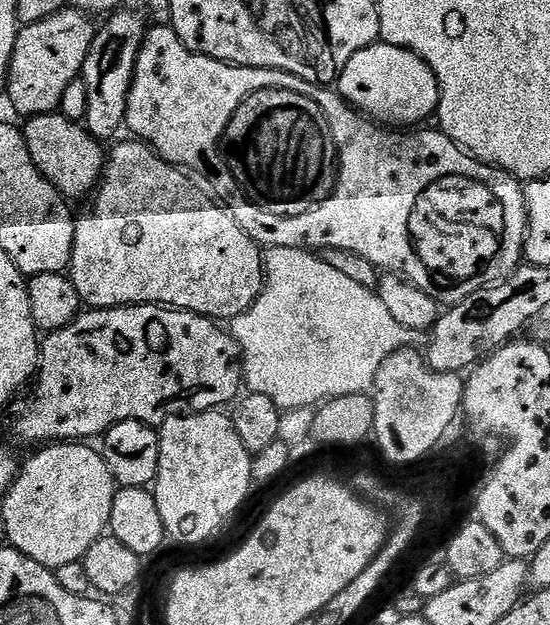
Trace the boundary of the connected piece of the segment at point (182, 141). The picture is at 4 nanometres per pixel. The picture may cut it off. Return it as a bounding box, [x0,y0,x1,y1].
[125,24,526,308]

